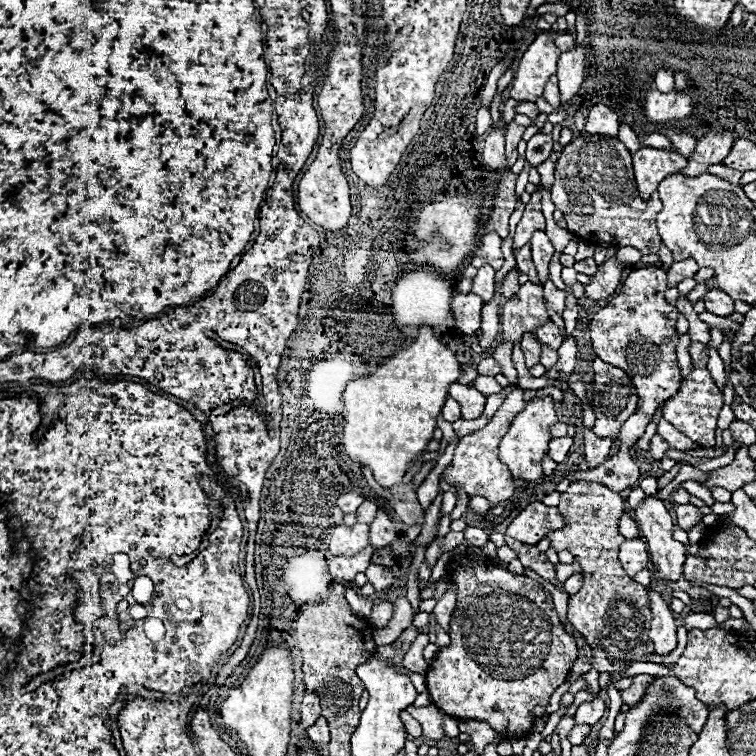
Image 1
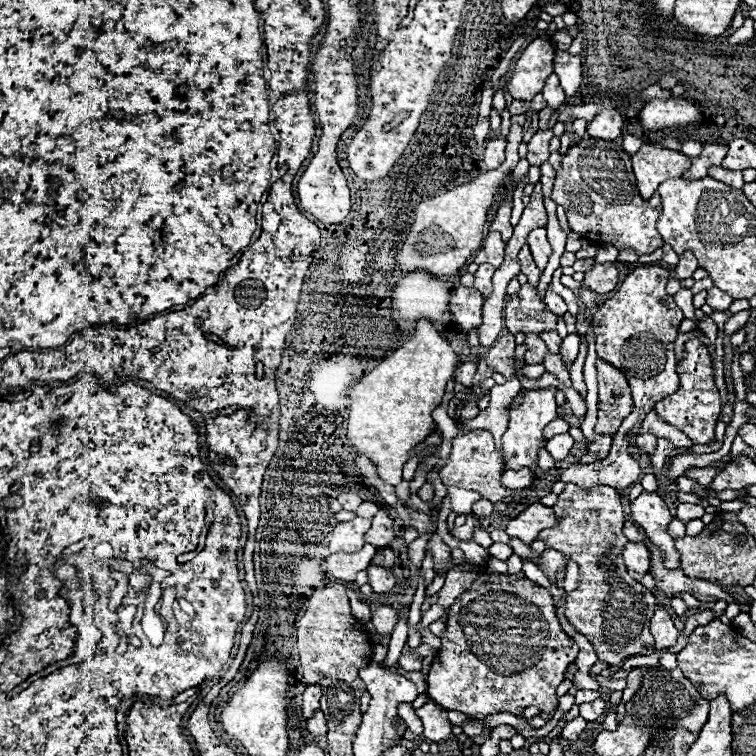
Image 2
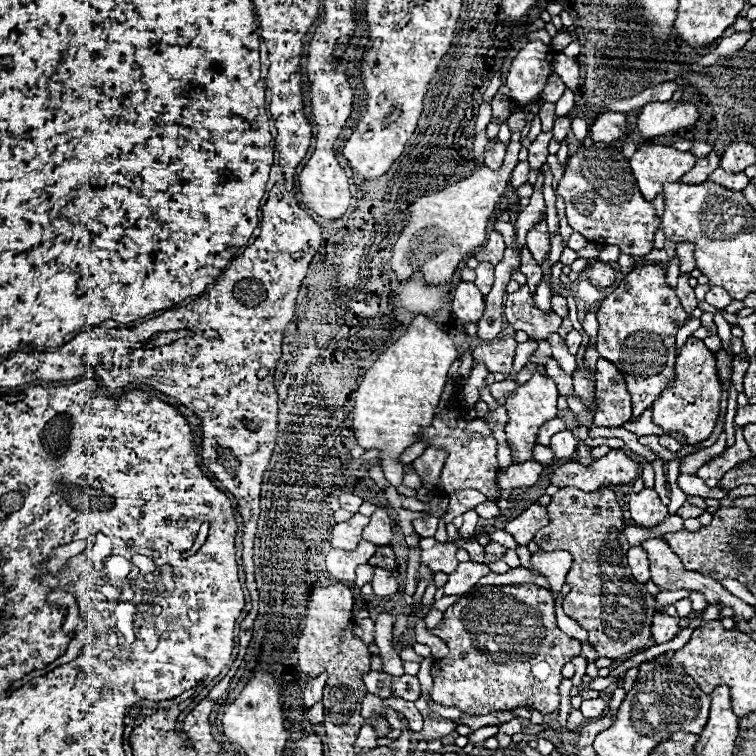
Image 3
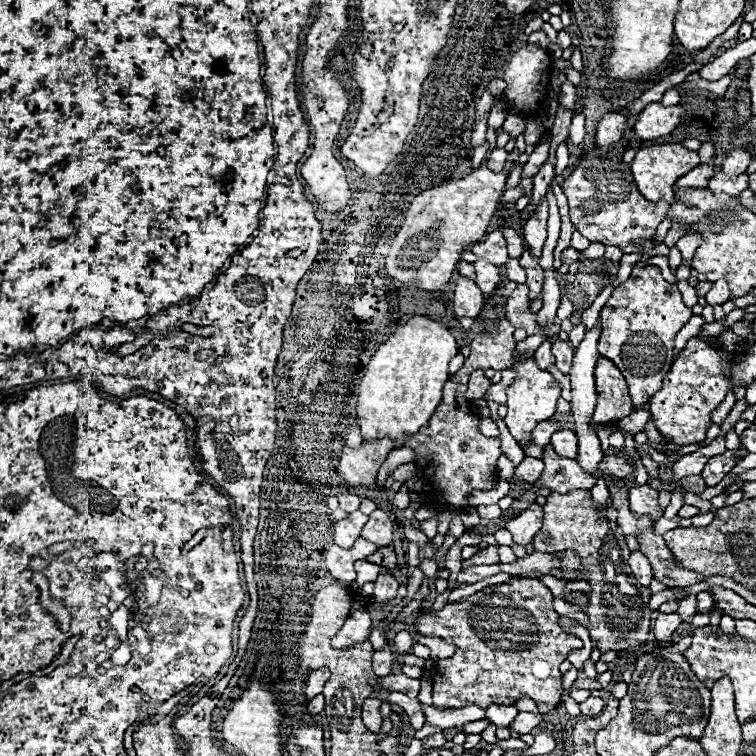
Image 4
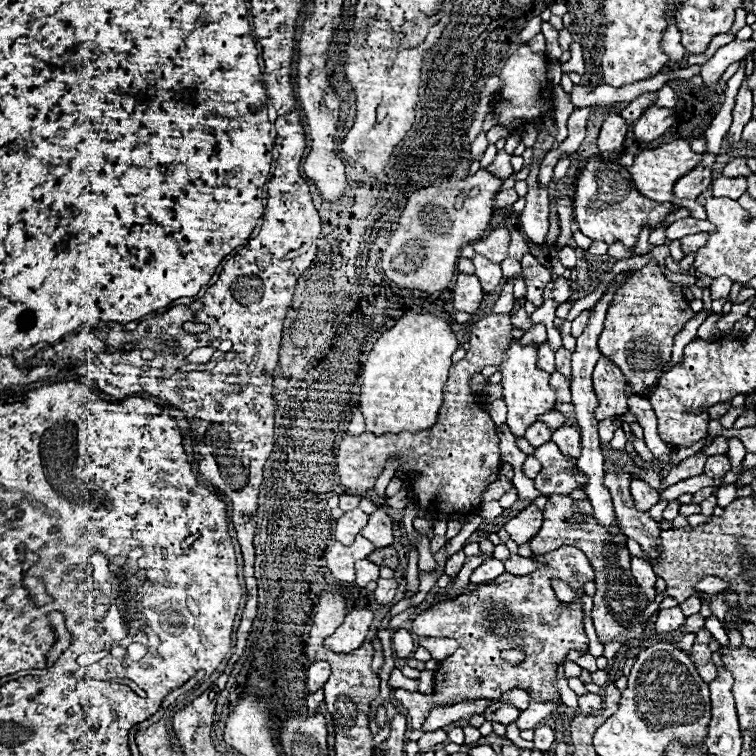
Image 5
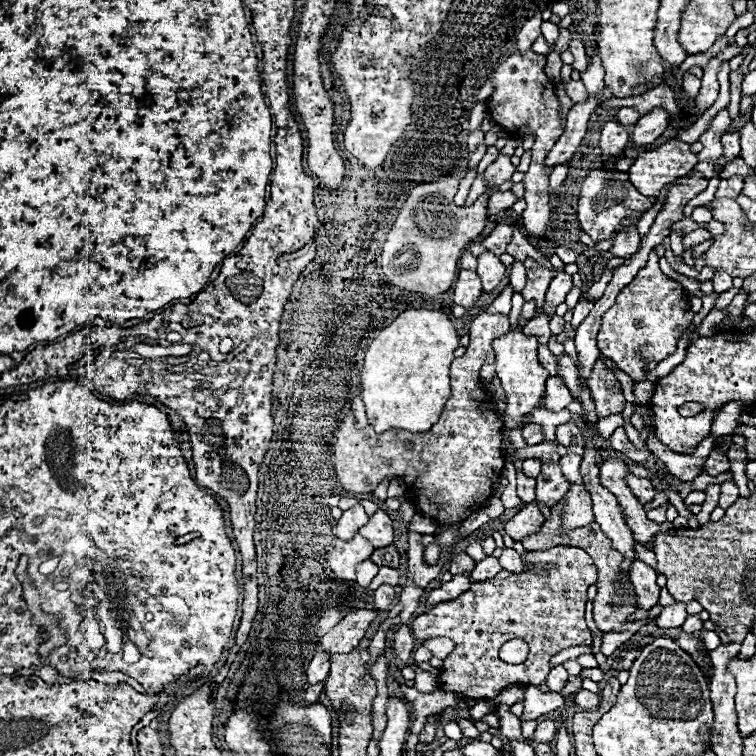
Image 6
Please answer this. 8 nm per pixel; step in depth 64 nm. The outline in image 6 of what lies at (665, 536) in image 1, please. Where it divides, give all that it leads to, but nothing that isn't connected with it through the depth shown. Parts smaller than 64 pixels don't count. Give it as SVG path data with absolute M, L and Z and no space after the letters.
M628 474L626 482L628 482L630 490L634 492L634 496L640 500L640 504L642 504L642 506L646 506L648 502L652 502L652 500L654 500L656 490L652 488L652 482L648 482L646 478L638 478L638 476L634 476L634 474Z

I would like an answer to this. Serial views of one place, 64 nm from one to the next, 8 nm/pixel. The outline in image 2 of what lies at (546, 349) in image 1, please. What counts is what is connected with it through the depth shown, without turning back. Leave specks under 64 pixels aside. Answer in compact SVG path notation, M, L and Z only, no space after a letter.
M548 352L546 354L546 358L544 358L544 362L542 362L544 366L546 366L546 372L552 372L564 386L568 386L570 388L570 376L568 376L568 370L566 370L566 366L564 366L564 362L560 360L560 356L558 354L552 354L552 352Z

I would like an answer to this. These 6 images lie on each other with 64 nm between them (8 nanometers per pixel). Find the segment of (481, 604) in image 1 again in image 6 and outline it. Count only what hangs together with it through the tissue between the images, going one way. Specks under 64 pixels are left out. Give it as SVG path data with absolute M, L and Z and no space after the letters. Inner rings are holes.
M554 546L544 552L526 552L524 562L534 564L534 570L526 570L520 574L502 570L498 576L486 582L474 582L470 590L462 592L456 600L442 602L428 612L420 614L412 622L412 632L418 640L428 638L450 638L456 642L454 652L444 660L438 674L438 688L444 692L460 694L460 698L496 698L508 686L538 686L542 692L550 692L546 686L546 676L550 672L550 660L558 652L570 646L590 646L592 636L584 622L584 604L586 590L596 582L596 566L592 558L576 546ZM522 638L528 648L528 660L522 664L506 664L498 658L498 650L504 642Z

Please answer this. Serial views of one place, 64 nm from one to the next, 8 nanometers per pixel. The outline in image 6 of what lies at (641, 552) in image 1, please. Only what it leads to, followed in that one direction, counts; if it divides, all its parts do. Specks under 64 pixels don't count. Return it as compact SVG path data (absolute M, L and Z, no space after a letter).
M634 560L632 566L630 566L630 580L632 580L632 586L636 590L638 608L650 610L652 606L658 604L660 588L656 584L656 572L654 572L654 568L644 564L642 560Z

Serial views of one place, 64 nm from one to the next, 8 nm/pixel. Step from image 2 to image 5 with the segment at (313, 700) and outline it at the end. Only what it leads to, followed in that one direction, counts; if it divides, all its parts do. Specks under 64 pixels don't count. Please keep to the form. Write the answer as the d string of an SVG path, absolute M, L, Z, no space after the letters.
M314 662L310 668L308 668L308 680L306 680L306 688L308 692L314 692L314 690L320 690L326 680L330 676L330 666L328 662Z

